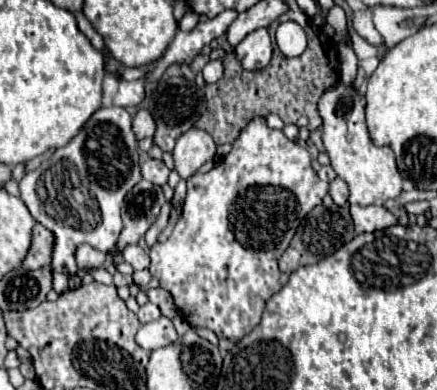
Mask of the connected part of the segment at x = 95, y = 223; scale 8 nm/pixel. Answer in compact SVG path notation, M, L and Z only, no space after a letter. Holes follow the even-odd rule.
M99 108L83 130L63 148L55 150L37 170L19 182L21 198L31 216L55 236L51 268L67 276L77 274L75 248L91 244L111 252L123 230L121 206L125 194L141 180L137 140L131 132L131 116L125 108ZM87 182L87 188L83 186Z

